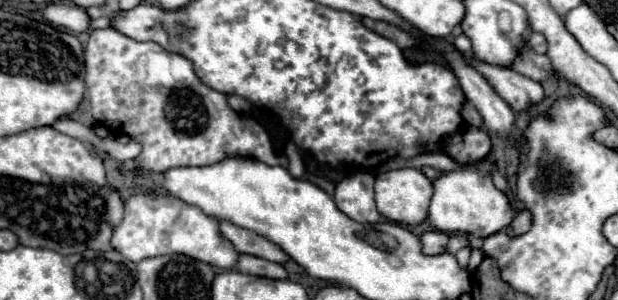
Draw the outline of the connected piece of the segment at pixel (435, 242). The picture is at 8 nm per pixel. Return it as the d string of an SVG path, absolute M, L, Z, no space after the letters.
M427 231L419 239L421 239L421 247L423 247L425 255L439 255L445 251L449 237L445 233L439 233L439 231Z

